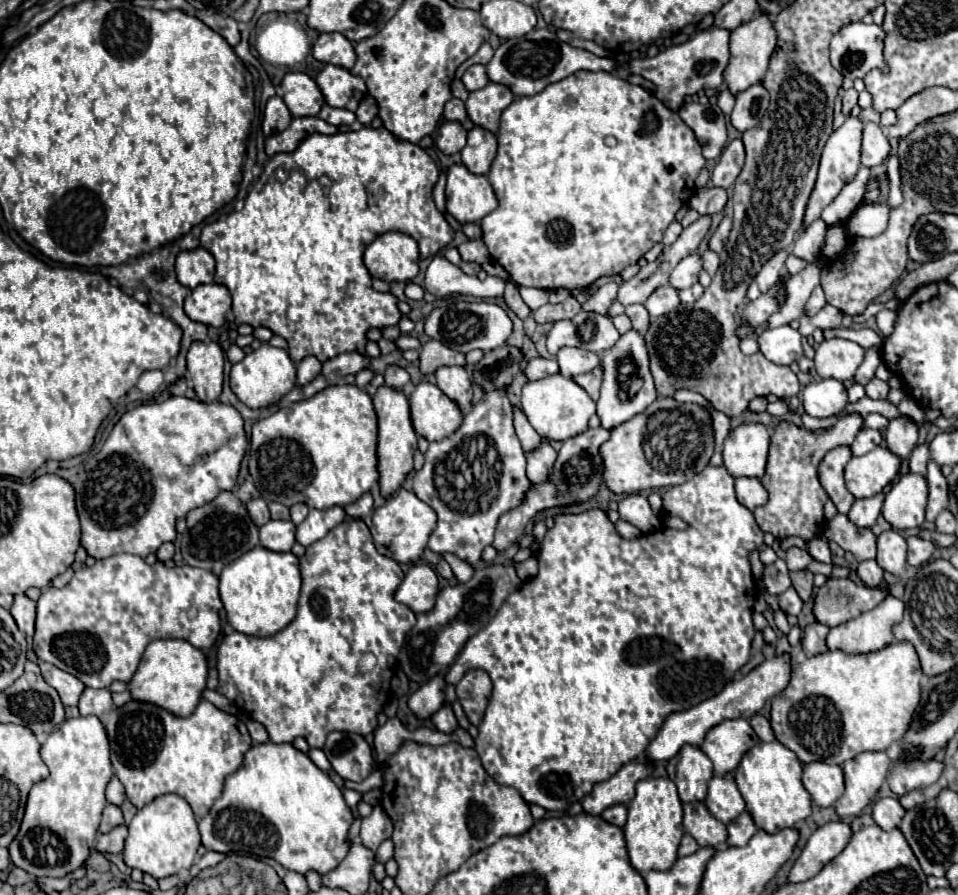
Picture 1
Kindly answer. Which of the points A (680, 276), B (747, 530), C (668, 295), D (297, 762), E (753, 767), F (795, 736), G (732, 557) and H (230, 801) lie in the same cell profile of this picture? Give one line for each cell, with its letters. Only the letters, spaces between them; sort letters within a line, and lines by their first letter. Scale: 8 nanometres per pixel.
A
B G
C
D H
E
F

